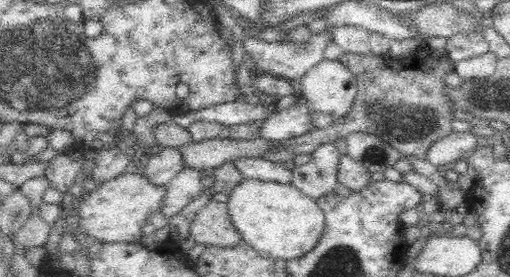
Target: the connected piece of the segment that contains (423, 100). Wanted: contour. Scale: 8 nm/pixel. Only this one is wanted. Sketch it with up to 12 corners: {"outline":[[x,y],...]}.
{"outline":[[421,47],[337,61],[357,84],[352,109],[327,128],[282,141],[263,160],[374,134],[427,160],[453,132],[444,89],[455,64]]}

